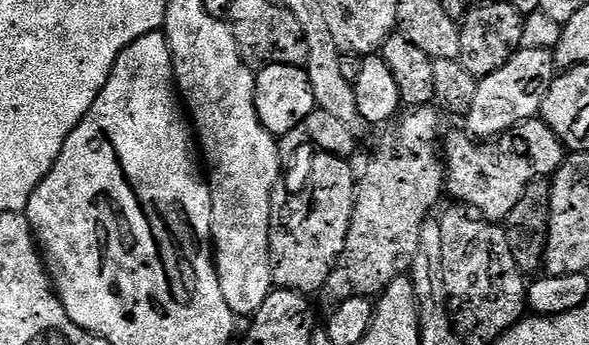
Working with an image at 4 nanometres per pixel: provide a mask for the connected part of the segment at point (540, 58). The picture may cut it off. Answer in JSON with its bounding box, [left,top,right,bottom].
[464,48,557,140]

